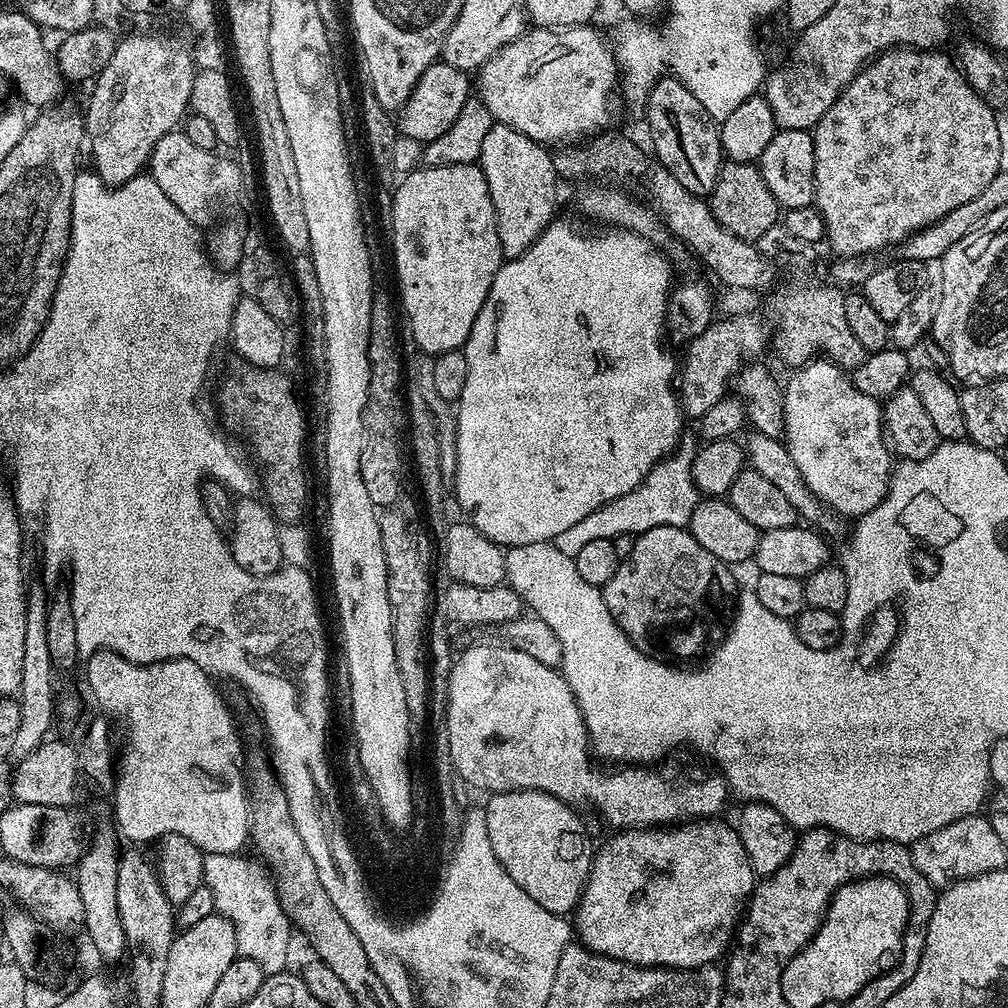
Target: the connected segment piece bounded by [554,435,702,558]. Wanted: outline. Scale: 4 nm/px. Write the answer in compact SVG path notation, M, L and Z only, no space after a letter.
M685 435L676 451L658 461L646 474L646 478L630 494L622 494L610 502L606 502L594 514L586 514L582 522L570 526L570 530L562 530L554 543L562 554L576 557L590 542L598 538L613 540L618 534L636 536L646 530L654 530L654 526L674 526L682 528L690 522L690 514L694 514L694 506L702 499L702 493L696 488L692 477L692 463L698 451L698 440L695 435Z

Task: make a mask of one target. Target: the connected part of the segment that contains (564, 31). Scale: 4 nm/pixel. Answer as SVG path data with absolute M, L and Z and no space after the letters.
M575 24L574 26L566 26L565 28L549 28L547 26L532 26L517 38L514 42L507 44L502 50L498 50L498 54L486 61L478 70L480 76L480 92L478 98L486 106L486 110L490 110L493 121L497 124L505 124L514 130L518 130L518 134L526 134L526 138L537 140L545 146L553 146L552 144L568 144L571 140L580 140L583 138L591 138L597 133L603 132L613 122L612 120L612 91L618 88L618 65L616 62L616 53L608 44L592 29L588 24Z

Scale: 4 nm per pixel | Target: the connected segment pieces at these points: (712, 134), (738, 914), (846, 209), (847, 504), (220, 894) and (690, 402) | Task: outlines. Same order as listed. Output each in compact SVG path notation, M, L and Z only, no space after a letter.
M663 76L650 90L644 106L643 119L648 119L648 136L652 139L651 151L658 163L676 177L690 192L699 197L711 197L718 182L722 163L720 130L712 115L673 76Z
M709 818L681 822L675 826L657 826L654 828L625 828L611 833L612 837L604 845L595 849L592 857L592 869L580 901L574 909L574 932L579 943L592 952L621 960L627 964L636 964L639 968L683 968L695 970L707 968L717 963L716 959L725 955L734 933L746 911L746 905L751 897L752 889L758 883L758 877L752 871L750 858L746 854L746 846L742 846L742 838L735 827L723 824L723 819Z
M897 46L881 52L879 56L868 61L859 74L845 86L840 97L826 110L826 114L816 127L811 129L814 142L814 178L816 179L816 198L814 205L824 220L824 235L826 243L837 253L837 257L866 256L877 254L883 248L891 249L901 244L910 234L930 226L938 218L950 214L950 210L958 210L970 198L978 198L1000 170L1002 158L1002 142L998 142L998 116L991 112L989 101L974 91L968 84L968 79L960 70L960 65L951 55L943 56L940 50L921 50L907 46Z
M827 358L808 361L803 368L791 373L784 390L784 434L783 441L788 445L790 458L798 466L806 486L824 504L827 504L841 517L859 518L865 516L888 493L888 483L892 481L894 456L884 431L884 418L881 401L874 396L862 394L855 379L845 369L839 368Z
M207 853L203 860L204 884L214 894L216 912L235 928L237 953L254 961L265 975L278 974L289 965L292 922L282 910L265 873L243 856L239 853Z
M740 312L732 318L715 319L709 326L685 347L686 356L680 364L678 372L678 399L683 413L692 419L699 420L714 403L727 395L731 382L742 367L742 348L749 342L751 357L767 349L771 339L772 328L765 320L754 312Z

